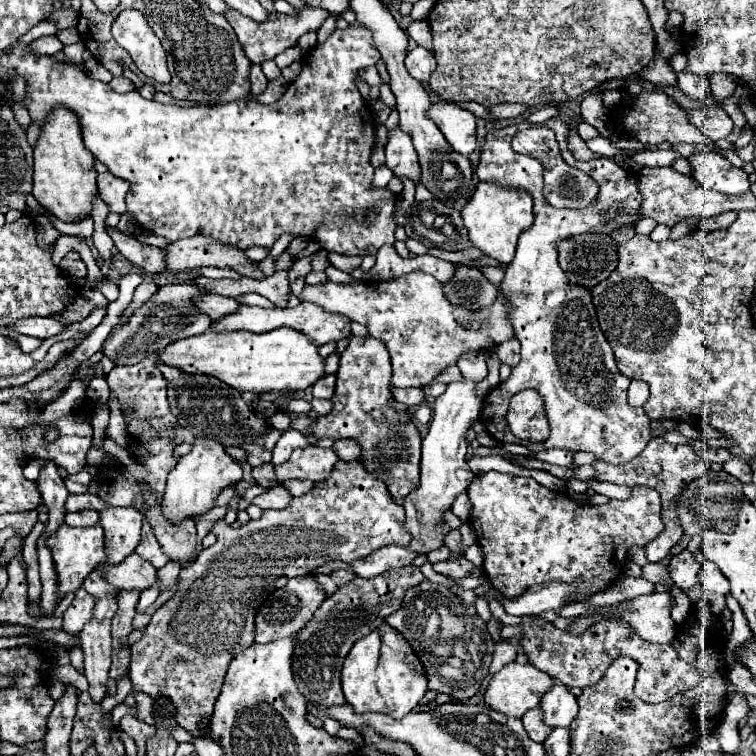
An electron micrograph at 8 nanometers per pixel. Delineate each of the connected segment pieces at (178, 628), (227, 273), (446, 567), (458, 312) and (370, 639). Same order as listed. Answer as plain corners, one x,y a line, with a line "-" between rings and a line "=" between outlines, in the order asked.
357,460
337,462
329,478
315,482
307,494
293,498
291,504
283,510
265,510
259,520
251,520
241,528
231,528
225,524
225,520
219,520
213,528
217,542
201,550
195,562
179,572
177,592
151,616
151,622
145,626
141,640
131,644
129,678
133,692
145,692
153,700
167,696
175,704
175,720
179,726
197,738
201,722
207,724
211,720
213,704
221,692
229,662
255,642
255,614
261,608
265,594
283,588
293,576
307,574
305,562
297,560
337,558
349,564
389,544
407,546
409,532
403,530
403,520
403,506
397,506
389,498
385,484
377,482
377,478
373,478
373,474
369,474
=
201,268
199,274
205,278
233,278
235,280
242,278
235,270
217,270
217,268
=
467,558
459,560
449,560
449,562
437,562
433,564
433,570
451,578
467,578
475,566
=
419,270
383,282
335,284
325,280
317,286
305,284
299,298
367,326
369,334
381,340
389,350
393,364
391,384
395,388
423,388
431,384
447,366
457,364
463,352
493,350
515,336
503,294
499,294
497,300
483,310
453,306
445,298
443,284
431,274
=
385,622
375,632
353,644
343,664
341,682
345,700
353,706
355,712
381,712
393,718
403,718
407,712
417,708
419,700
427,692
423,664
415,656
409,642

